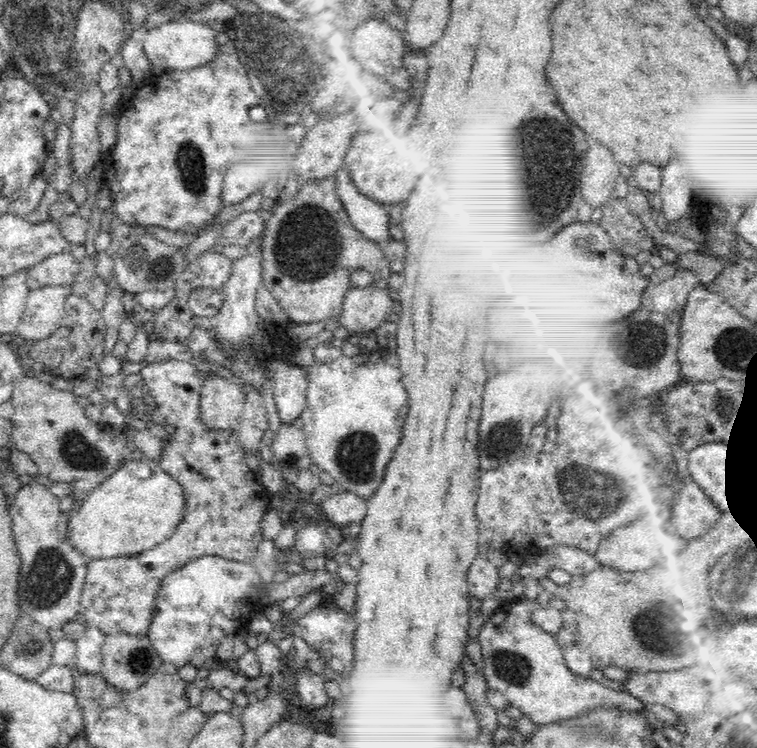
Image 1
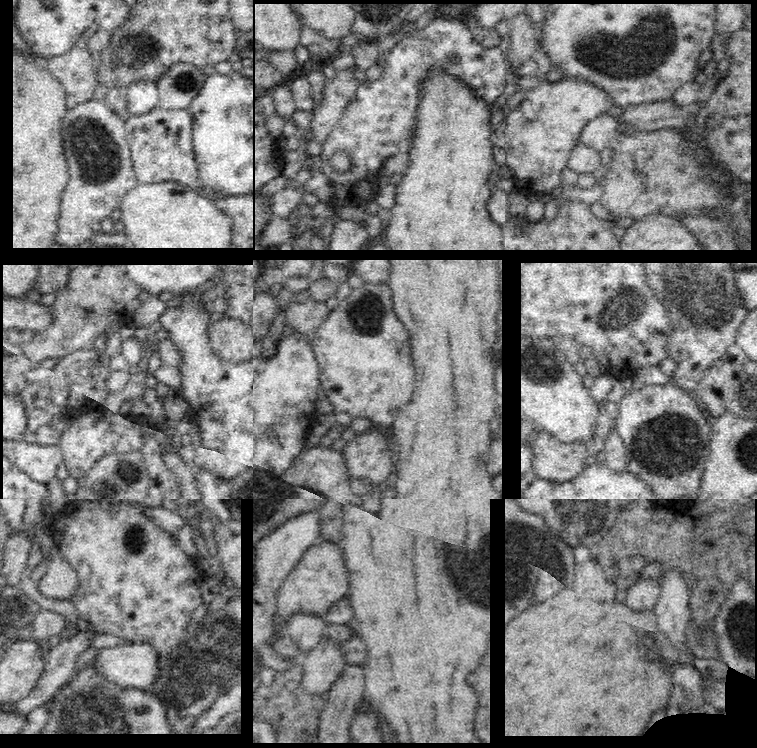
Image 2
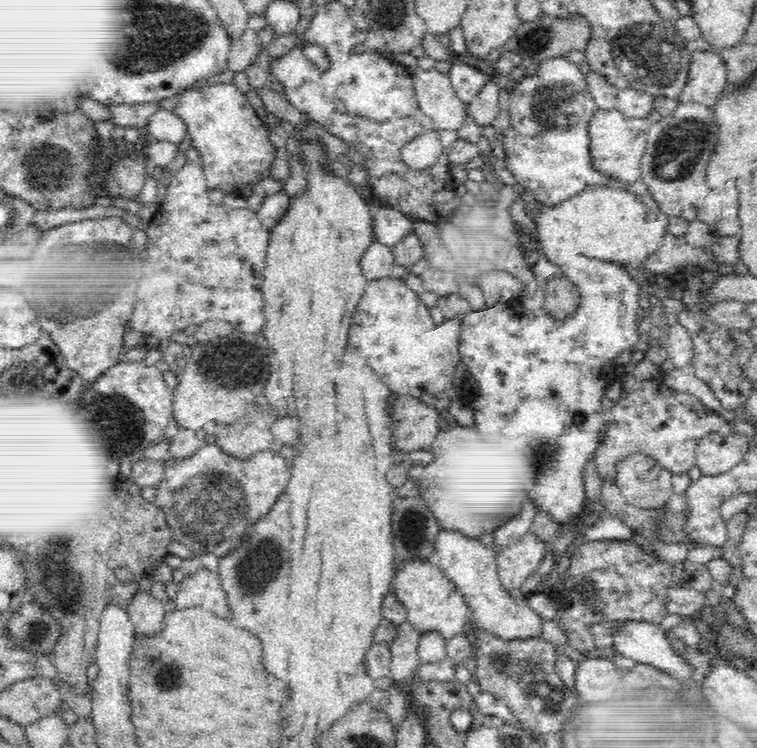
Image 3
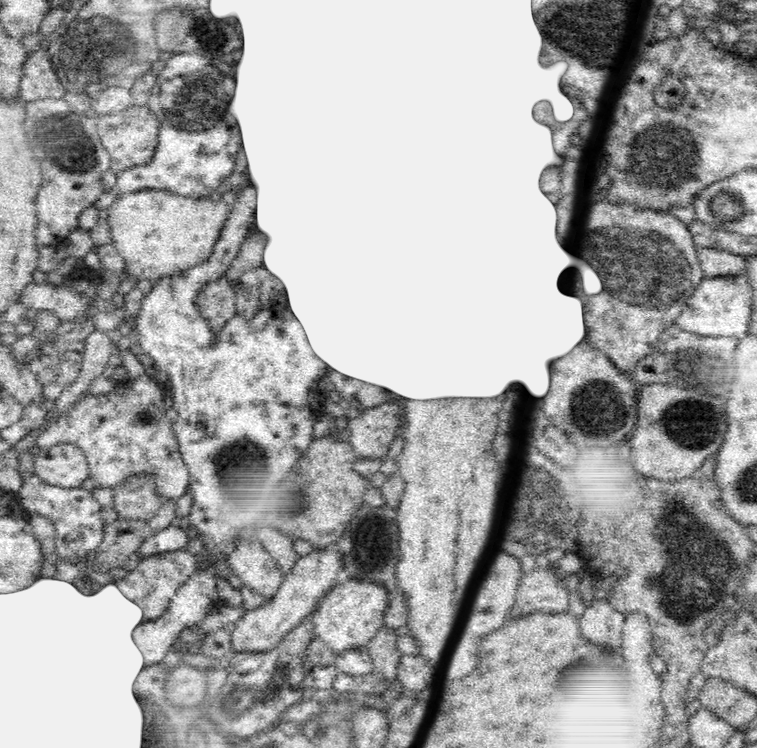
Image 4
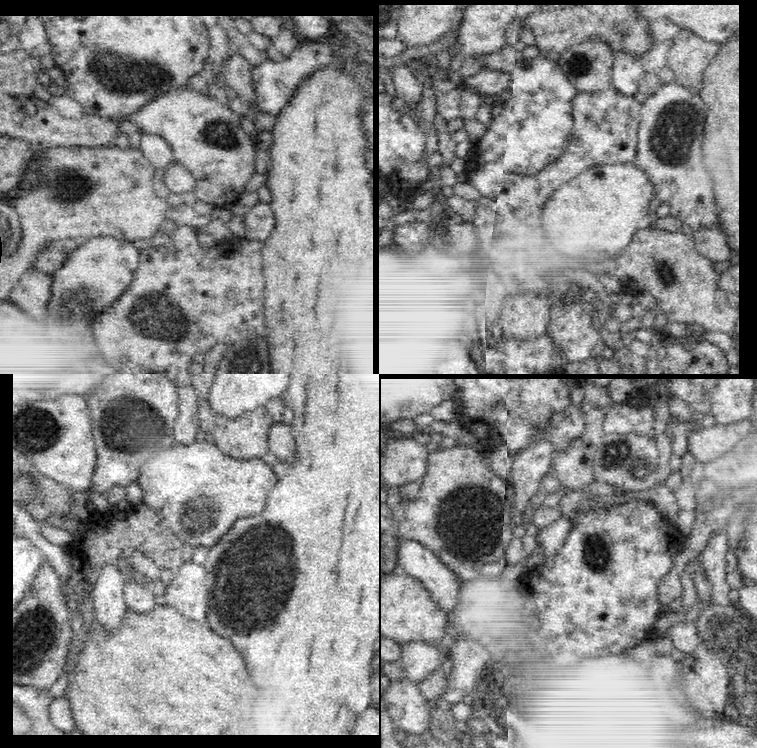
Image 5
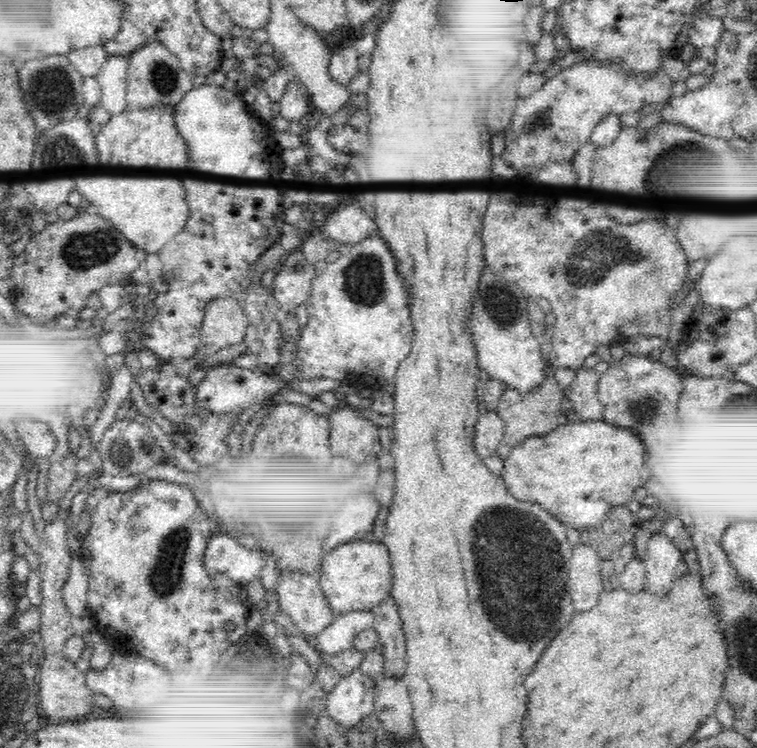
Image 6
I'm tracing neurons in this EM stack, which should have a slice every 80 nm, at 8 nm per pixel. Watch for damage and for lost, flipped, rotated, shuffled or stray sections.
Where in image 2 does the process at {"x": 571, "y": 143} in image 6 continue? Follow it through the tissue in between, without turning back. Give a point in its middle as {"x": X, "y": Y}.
{"x": 538, "y": 134}

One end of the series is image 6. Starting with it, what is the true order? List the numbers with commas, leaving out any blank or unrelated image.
6, 1, 5, 2, 3, 4

